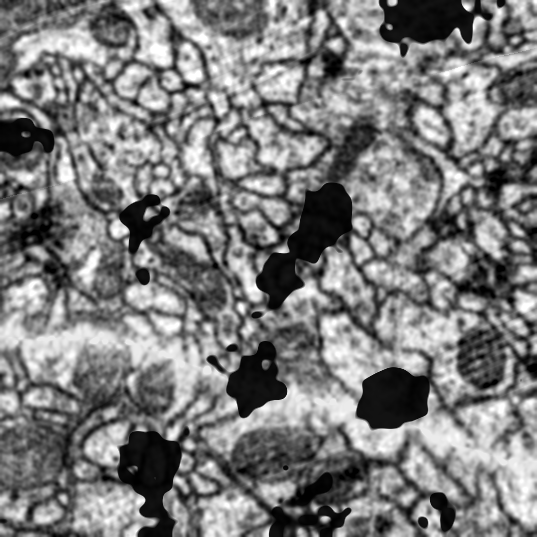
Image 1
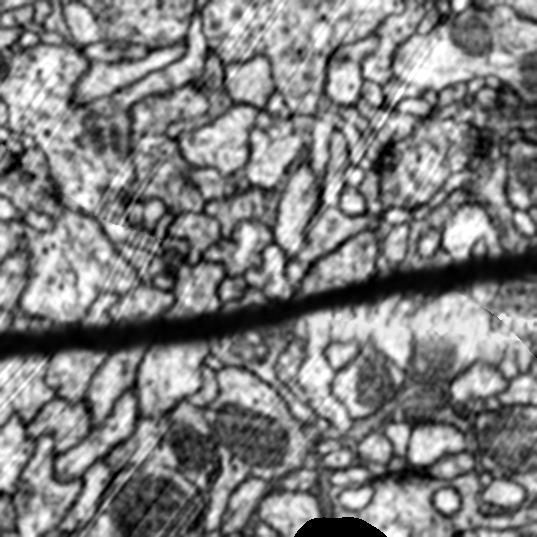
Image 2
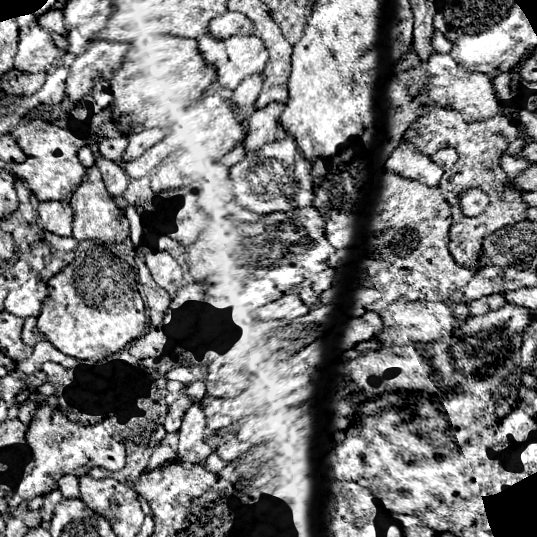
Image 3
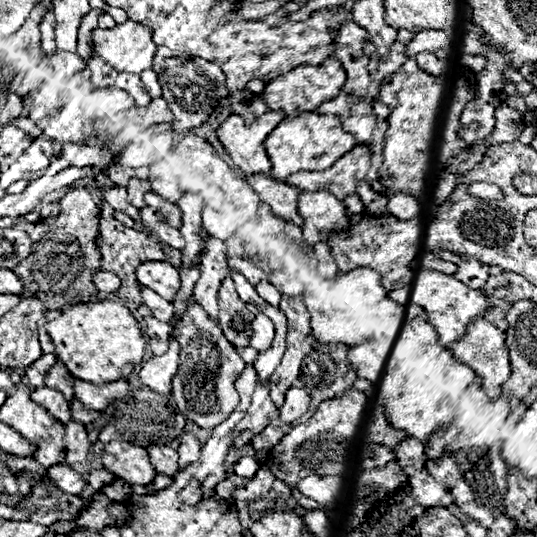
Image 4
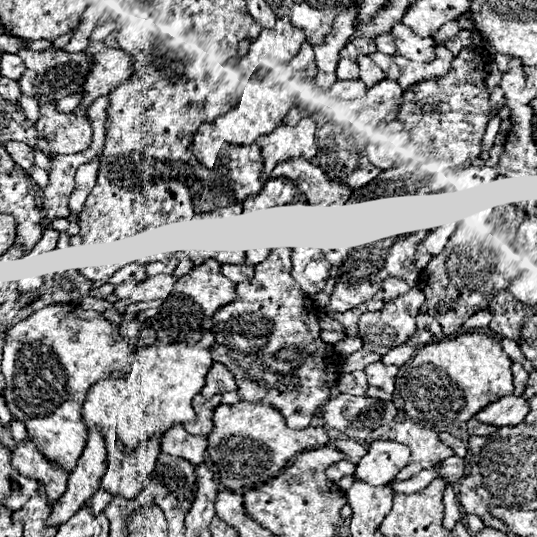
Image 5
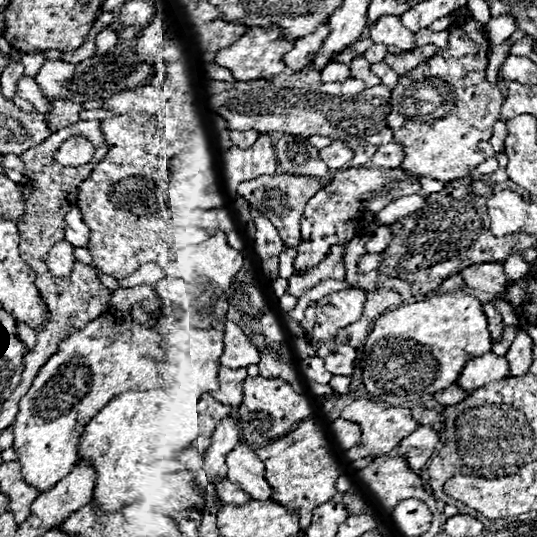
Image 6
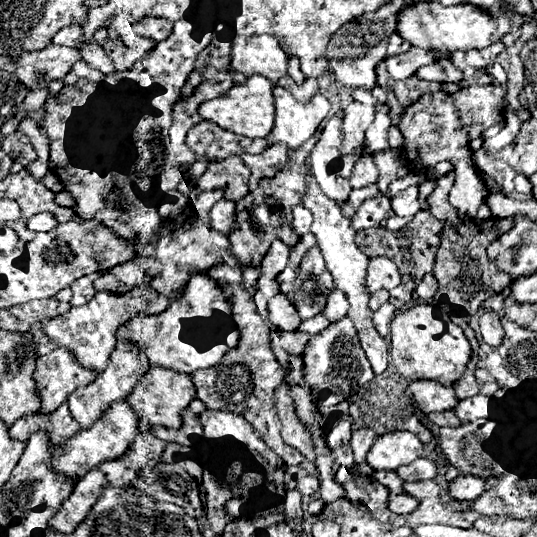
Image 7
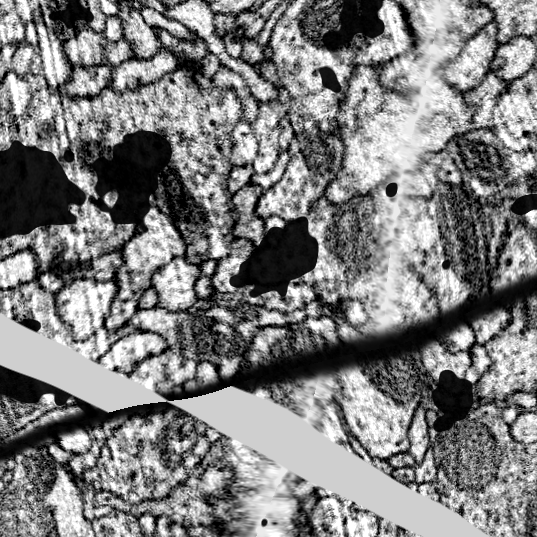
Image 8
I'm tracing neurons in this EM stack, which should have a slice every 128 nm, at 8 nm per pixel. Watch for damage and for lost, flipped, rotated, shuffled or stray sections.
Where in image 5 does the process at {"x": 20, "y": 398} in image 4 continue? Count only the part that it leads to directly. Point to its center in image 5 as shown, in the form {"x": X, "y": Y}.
{"x": 526, "y": 465}

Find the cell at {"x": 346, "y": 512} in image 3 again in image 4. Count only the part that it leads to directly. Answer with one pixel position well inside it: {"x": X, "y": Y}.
{"x": 179, "y": 14}

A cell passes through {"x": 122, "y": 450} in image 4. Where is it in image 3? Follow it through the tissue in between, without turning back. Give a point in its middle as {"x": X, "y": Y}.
{"x": 95, "y": 213}

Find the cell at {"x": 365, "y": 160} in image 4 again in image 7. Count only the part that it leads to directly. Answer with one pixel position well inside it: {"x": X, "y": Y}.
{"x": 208, "y": 140}

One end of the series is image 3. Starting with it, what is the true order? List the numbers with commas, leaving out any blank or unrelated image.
3, 6, 5, 8, 1, 2, 7, 4

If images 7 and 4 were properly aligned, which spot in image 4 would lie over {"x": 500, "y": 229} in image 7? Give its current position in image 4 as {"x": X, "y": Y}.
{"x": 21, "y": 230}

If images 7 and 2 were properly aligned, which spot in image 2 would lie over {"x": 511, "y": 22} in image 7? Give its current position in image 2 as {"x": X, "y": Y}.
{"x": 475, "y": 56}

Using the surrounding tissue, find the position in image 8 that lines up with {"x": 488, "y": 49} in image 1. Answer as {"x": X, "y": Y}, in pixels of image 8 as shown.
{"x": 44, "y": 73}

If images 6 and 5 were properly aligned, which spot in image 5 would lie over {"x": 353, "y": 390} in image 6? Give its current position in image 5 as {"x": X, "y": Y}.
{"x": 396, "y": 410}

